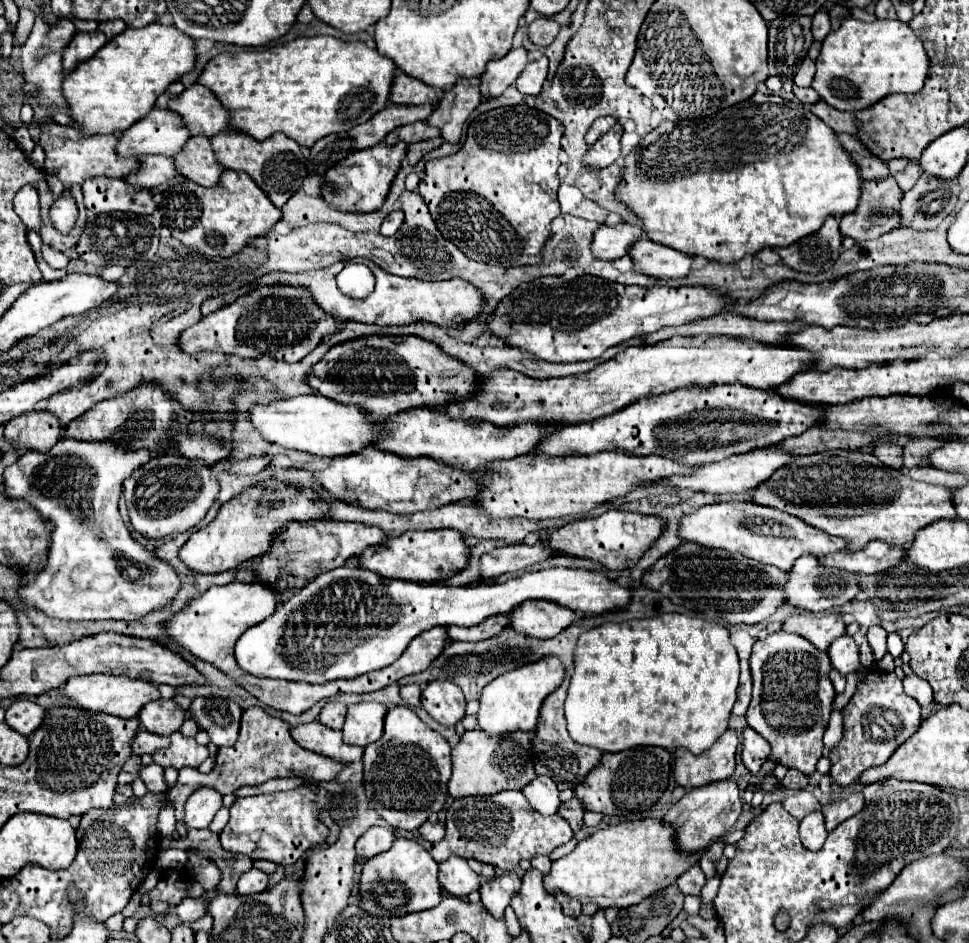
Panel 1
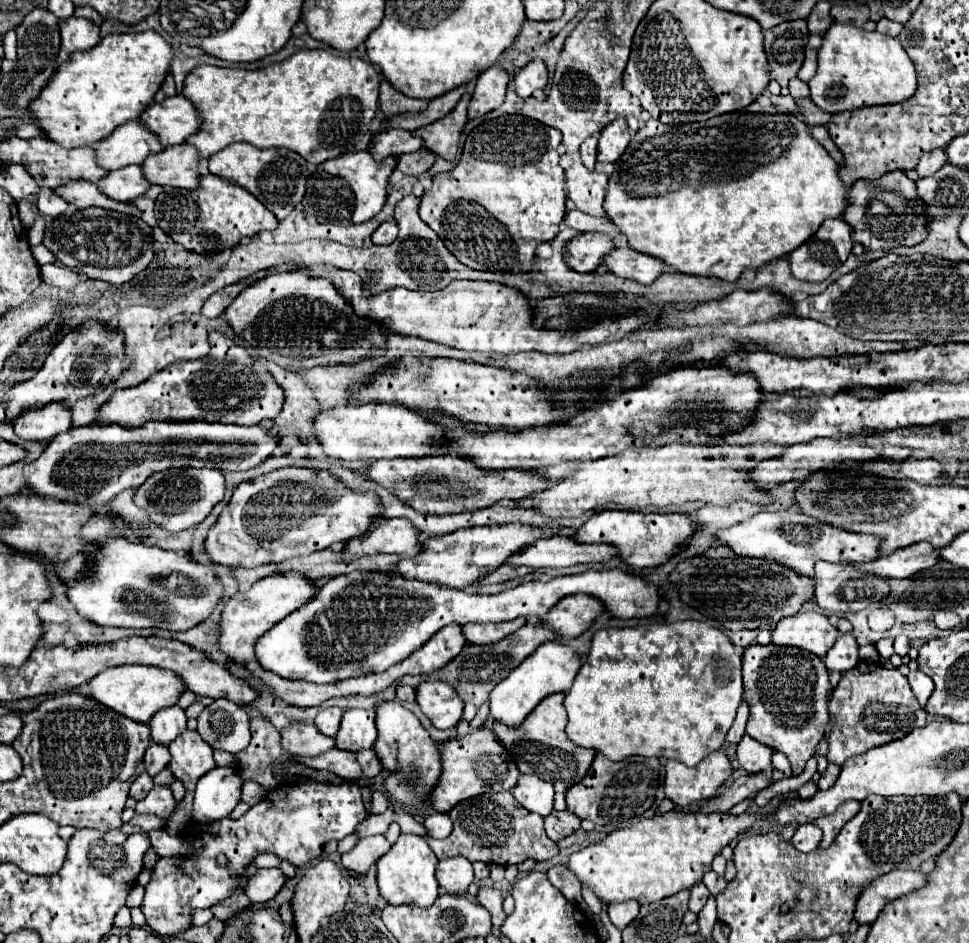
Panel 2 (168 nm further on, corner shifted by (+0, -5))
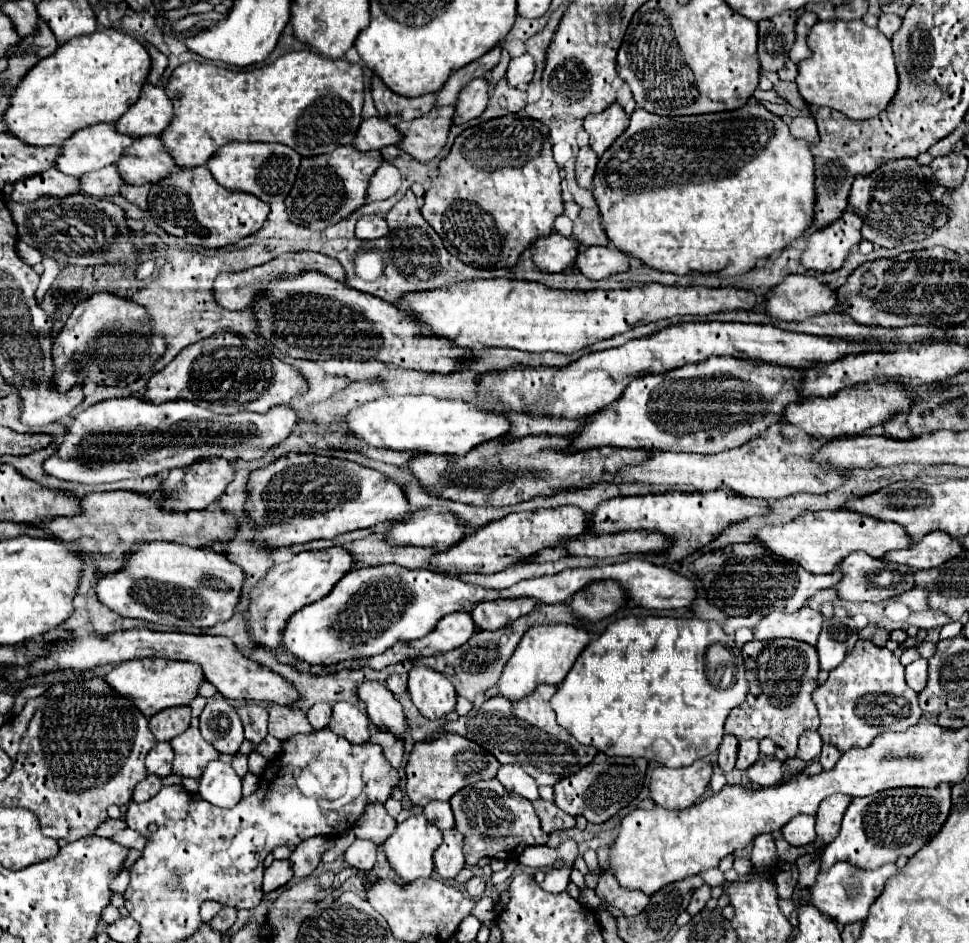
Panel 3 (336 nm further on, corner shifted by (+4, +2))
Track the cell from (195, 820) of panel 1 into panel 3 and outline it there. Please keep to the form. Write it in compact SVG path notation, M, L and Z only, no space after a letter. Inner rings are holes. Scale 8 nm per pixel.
M214 760L206 766L200 778L198 794L214 806L232 808L242 798L242 780L230 764Z

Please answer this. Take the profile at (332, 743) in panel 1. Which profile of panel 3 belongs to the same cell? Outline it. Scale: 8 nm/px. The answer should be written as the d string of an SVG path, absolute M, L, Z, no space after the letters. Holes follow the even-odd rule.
M272 704L268 708L270 720L268 720L268 734L272 734L278 740L296 736L296 734L310 734L314 732L306 714L298 710L296 706L278 706Z

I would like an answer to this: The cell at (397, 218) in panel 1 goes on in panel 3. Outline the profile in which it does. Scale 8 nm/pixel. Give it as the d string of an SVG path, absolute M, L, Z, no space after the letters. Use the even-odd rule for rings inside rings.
M362 216L356 224L356 238L360 240L376 240L388 234L388 224L380 216Z

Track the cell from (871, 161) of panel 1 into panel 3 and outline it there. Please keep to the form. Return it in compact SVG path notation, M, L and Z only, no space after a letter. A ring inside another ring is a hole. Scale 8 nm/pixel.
M798 116L798 118L792 118L788 122L790 126L790 134L794 138L800 138L800 140L806 140L808 144L816 144L818 142L818 130L816 130L816 122L812 116Z

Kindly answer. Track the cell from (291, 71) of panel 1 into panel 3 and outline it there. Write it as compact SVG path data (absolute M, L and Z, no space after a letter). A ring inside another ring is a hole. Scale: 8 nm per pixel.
M314 50L290 52L264 68L246 72L216 68L214 64L186 62L172 72L164 88L174 106L174 118L166 130L162 130L160 140L180 168L196 168L206 164L216 154L216 150L228 142L280 142L294 148L300 156L328 154L338 146L354 142L354 134L362 122L362 80L364 74L360 64L328 60Z

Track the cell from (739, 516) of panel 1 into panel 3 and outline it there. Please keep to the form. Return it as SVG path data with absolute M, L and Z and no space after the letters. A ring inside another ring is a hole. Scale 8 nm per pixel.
M830 510L818 514L804 514L802 518L784 526L766 526L758 532L758 542L780 554L786 560L794 560L814 574L830 574L834 568L856 550L862 550L874 558L884 558L888 552L912 546L906 530L894 522L884 522L874 516L866 516L854 510Z

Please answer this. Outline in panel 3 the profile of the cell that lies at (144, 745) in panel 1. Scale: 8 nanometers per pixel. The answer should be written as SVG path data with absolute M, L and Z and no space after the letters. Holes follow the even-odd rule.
M158 742L146 756L146 768L150 774L164 778L172 774L172 760L174 760L174 752L170 742Z

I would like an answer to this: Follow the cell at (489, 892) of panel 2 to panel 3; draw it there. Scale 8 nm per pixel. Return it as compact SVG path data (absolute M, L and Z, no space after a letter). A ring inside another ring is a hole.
M478 876L470 878L464 886L466 886L466 892L468 892L472 898L480 898L480 896L484 894L484 888L486 888L484 880L482 880L482 878L478 878Z

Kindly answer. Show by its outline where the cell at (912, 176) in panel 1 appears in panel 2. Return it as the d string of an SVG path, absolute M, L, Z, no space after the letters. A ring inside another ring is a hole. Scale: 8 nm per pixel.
M934 149L930 153L924 153L920 163L916 165L916 173L918 177L930 177L932 173L936 173L940 167L944 165L944 151L942 149Z

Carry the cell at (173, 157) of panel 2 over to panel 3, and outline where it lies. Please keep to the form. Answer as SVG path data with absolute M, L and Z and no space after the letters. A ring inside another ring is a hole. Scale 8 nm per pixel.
M134 138L124 150L122 158L114 164L126 184L142 186L144 182L158 182L176 168L170 152L162 146L160 138Z

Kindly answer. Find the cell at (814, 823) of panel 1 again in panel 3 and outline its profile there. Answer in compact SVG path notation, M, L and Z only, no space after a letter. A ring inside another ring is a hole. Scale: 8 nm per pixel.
M798 814L780 832L782 832L782 838L788 844L792 844L792 846L806 846L806 844L814 842L814 838L816 838L814 816Z

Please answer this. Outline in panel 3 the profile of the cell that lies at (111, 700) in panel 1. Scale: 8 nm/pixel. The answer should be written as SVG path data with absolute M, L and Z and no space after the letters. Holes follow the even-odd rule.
M142 658L142 660L128 660L118 666L110 674L106 674L106 682L114 686L122 696L130 698L146 718L174 706L188 706L196 696L198 688L204 682L204 672L198 664L190 662L176 662L164 658Z

